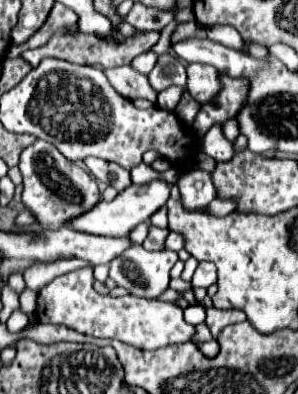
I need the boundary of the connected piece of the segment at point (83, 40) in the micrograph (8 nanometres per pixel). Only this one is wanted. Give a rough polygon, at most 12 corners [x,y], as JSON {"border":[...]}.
{"border":[[136,30],[120,42],[56,32],[24,50],[32,68],[44,58],[104,68],[130,64],[150,50],[158,32]]}

